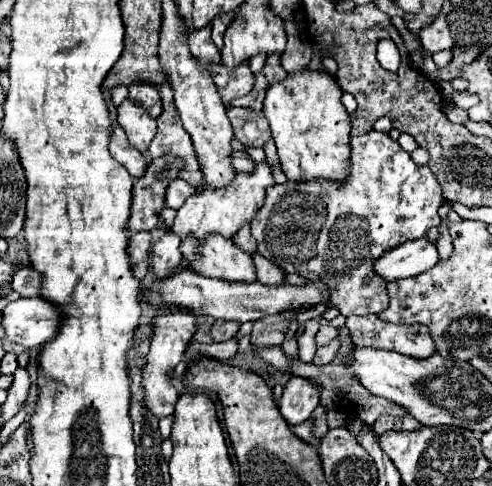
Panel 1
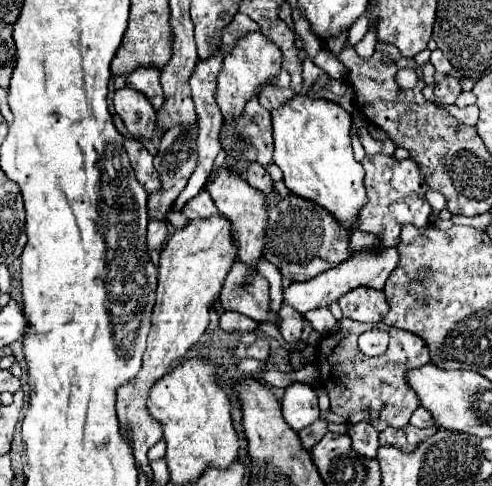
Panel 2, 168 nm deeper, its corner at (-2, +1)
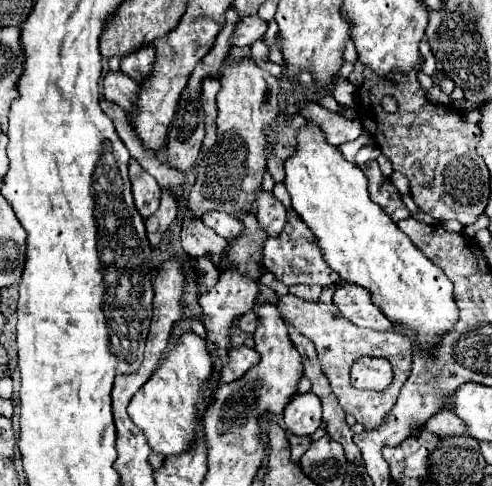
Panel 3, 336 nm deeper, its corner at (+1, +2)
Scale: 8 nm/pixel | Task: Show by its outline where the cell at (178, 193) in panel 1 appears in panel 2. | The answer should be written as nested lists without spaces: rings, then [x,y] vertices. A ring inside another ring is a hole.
[[[201,191],[197,197],[193,197],[185,209],[183,209],[187,219],[207,219],[211,215],[219,215],[219,209],[215,207],[211,195],[207,191]]]

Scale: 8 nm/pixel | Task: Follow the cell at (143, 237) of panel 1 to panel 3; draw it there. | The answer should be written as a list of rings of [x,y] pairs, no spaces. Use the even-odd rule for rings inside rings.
[[[162,192],[160,208],[146,220],[146,234],[148,234],[148,242],[152,248],[160,244],[164,232],[176,220],[176,206],[178,206],[176,198],[170,192]]]

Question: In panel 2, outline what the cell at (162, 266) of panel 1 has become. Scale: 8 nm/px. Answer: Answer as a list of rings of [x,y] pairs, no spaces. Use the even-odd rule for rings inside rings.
[[[215,53],[213,57],[205,59],[205,61],[197,61],[195,65],[195,71],[189,79],[189,85],[191,85],[191,95],[193,95],[193,101],[195,101],[195,111],[199,115],[199,137],[197,137],[197,151],[199,151],[199,165],[197,165],[197,171],[191,175],[187,187],[183,189],[183,193],[177,197],[175,205],[181,207],[185,205],[191,197],[195,197],[201,187],[207,183],[207,177],[213,169],[213,163],[221,151],[221,145],[219,145],[219,133],[221,133],[221,127],[223,127],[223,117],[221,117],[221,111],[219,111],[219,105],[215,101],[215,87],[217,87],[217,75],[221,71],[221,53]]]

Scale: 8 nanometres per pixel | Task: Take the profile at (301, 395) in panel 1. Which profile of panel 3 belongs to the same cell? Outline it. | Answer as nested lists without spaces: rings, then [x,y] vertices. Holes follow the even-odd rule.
[[[312,392],[294,394],[292,400],[284,408],[286,430],[298,436],[310,436],[318,430],[322,422],[320,398]]]

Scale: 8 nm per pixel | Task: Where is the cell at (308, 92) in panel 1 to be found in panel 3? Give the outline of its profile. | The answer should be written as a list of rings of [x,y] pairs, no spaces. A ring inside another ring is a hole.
[[[306,120],[298,130],[296,150],[286,158],[284,172],[284,186],[292,198],[292,208],[316,234],[328,266],[332,266],[342,280],[368,288],[372,302],[380,306],[392,322],[414,328],[420,348],[434,346],[434,340],[448,332],[458,318],[452,282],[398,230],[396,222],[370,200],[364,172],[348,162],[312,120]]]

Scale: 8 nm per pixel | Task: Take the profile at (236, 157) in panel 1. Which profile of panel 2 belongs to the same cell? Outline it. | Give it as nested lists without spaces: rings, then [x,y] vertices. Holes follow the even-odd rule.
[[[251,163],[251,165],[249,165],[249,171],[247,171],[247,183],[249,183],[251,187],[259,189],[259,191],[265,193],[265,195],[269,195],[269,193],[275,191],[269,173],[267,173],[259,163]]]

